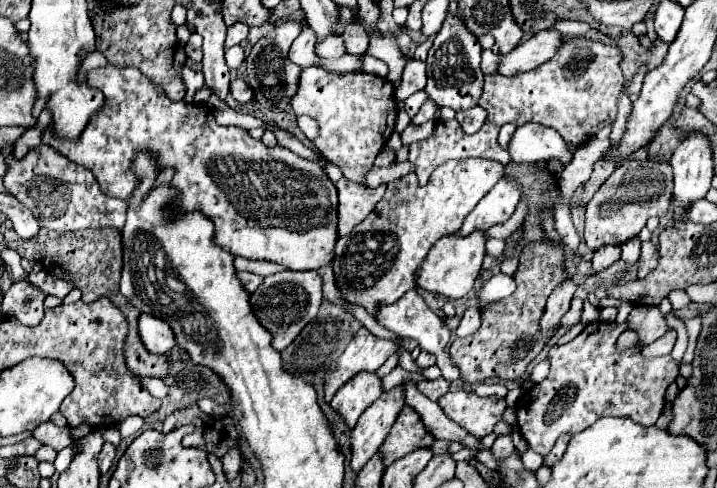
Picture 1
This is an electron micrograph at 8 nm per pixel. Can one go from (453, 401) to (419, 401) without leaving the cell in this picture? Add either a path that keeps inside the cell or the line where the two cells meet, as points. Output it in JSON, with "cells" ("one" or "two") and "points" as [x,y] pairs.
{"cells":"two","points":[[438,402],[450,420],[457,422],[464,430],[480,439]]}

